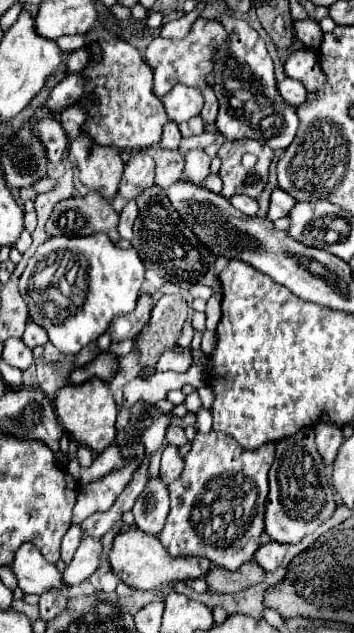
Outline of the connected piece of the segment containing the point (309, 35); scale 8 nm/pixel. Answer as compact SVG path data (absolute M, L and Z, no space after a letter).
M306 19L306 21L294 21L294 33L296 37L306 45L310 47L312 51L318 51L320 45L322 45L322 29L318 23L314 23L312 19Z

